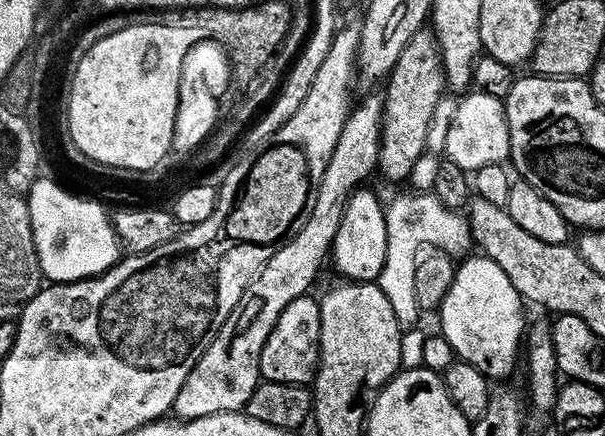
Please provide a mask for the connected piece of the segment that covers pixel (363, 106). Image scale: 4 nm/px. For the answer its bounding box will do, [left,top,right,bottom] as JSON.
[173,93,382,419]

